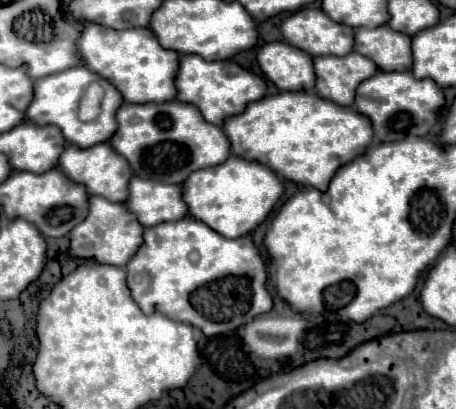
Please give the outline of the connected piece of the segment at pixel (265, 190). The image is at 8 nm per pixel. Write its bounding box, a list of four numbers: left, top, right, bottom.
[182,155,284,237]

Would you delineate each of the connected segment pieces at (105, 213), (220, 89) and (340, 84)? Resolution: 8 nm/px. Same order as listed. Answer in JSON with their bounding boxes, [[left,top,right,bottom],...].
[[64,197,142,267],[176,55,266,125],[314,51,378,105]]

